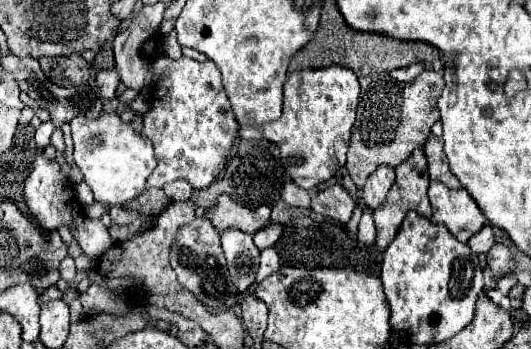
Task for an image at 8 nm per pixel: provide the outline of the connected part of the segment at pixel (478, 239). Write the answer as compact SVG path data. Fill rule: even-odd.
M488 223L468 241L468 245L474 253L488 253L494 243L496 243L496 235Z

